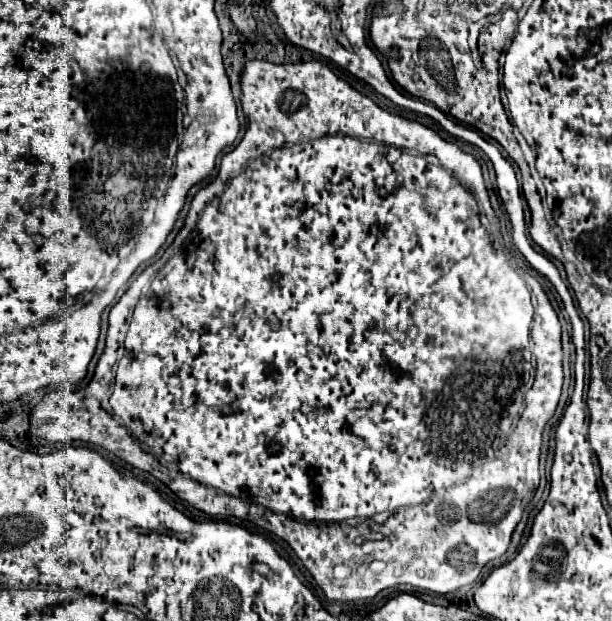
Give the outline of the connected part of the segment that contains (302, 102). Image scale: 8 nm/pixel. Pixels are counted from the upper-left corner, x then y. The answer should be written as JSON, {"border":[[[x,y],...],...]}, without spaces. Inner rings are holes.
{"border":[[[255,59],[255,61],[247,61],[247,63],[245,63],[245,69],[243,69],[243,77],[241,77],[241,87],[243,87],[243,97],[241,97],[241,105],[243,105],[243,113],[245,113],[245,117],[247,117],[247,131],[245,131],[245,137],[243,137],[243,141],[241,141],[241,143],[239,143],[239,145],[237,145],[237,147],[235,147],[235,149],[233,149],[233,151],[231,151],[231,153],[227,153],[227,155],[225,155],[225,157],[223,157],[223,161],[221,161],[221,169],[219,169],[219,175],[217,175],[217,179],[215,179],[215,181],[213,181],[213,183],[209,183],[209,185],[207,185],[207,187],[205,187],[205,189],[201,189],[201,191],[199,191],[199,193],[197,193],[197,195],[195,195],[195,199],[193,199],[193,203],[191,203],[191,209],[189,209],[189,215],[187,215],[187,221],[185,221],[185,227],[183,227],[183,229],[181,229],[181,231],[179,231],[179,233],[177,233],[177,237],[175,237],[175,241],[173,241],[173,243],[171,243],[171,247],[169,247],[169,249],[167,249],[167,251],[165,251],[165,255],[163,255],[163,257],[161,257],[161,259],[169,259],[169,261],[171,261],[171,259],[173,259],[173,275],[171,275],[171,277],[173,277],[173,293],[171,293],[171,291],[167,291],[167,289],[165,289],[165,285],[167,285],[167,283],[169,283],[169,279],[167,279],[167,277],[169,277],[169,275],[165,275],[165,267],[163,267],[163,269],[161,269],[161,271],[159,271],[159,273],[157,273],[157,281],[163,281],[163,283],[157,283],[157,285],[159,285],[159,287],[155,287],[155,291],[151,291],[151,283],[155,283],[155,279],[151,279],[151,275],[145,275],[145,271],[143,271],[143,273],[141,273],[141,275],[139,275],[139,277],[137,277],[137,279],[135,279],[135,281],[133,281],[133,283],[131,283],[131,287],[129,287],[129,291],[127,291],[127,293],[125,293],[125,295],[123,295],[123,297],[125,297],[125,301],[127,301],[127,303],[125,303],[125,307],[127,307],[127,305],[131,305],[131,307],[133,307],[133,305],[135,305],[135,303],[137,303],[137,305],[135,305],[135,309],[133,309],[133,319],[131,319],[131,323],[129,323],[129,333],[127,333],[127,337],[125,337],[125,357],[123,357],[123,359],[121,359],[121,363],[119,363],[119,367],[117,367],[117,377],[115,377],[115,387],[113,387],[113,395],[111,395],[111,399],[109,399],[109,403],[111,403],[111,409],[113,409],[113,415],[115,415],[115,417],[117,417],[117,419],[121,419],[121,423],[123,423],[123,425],[125,425],[125,427],[119,427],[119,423],[115,423],[115,419],[113,419],[113,415],[111,415],[111,413],[109,413],[109,411],[105,411],[105,409],[103,409],[103,403],[101,403],[101,401],[103,401],[103,397],[105,397],[105,395],[107,395],[107,393],[99,393],[99,389],[95,389],[95,383],[89,383],[89,385],[87,385],[87,387],[85,387],[85,389],[79,389],[79,391],[69,391],[69,389],[67,389],[67,391],[65,391],[65,389],[63,389],[63,387],[57,387],[57,389],[53,389],[53,391],[51,391],[51,393],[47,393],[47,395],[45,395],[45,397],[43,397],[43,401],[41,401],[41,403],[39,403],[39,405],[35,405],[35,407],[33,407],[33,411],[31,411],[31,433],[33,433],[33,435],[35,435],[35,437],[41,437],[41,439],[45,439],[45,441],[53,441],[53,443],[69,443],[69,441],[85,441],[85,439],[87,439],[87,437],[91,437],[91,443],[95,443],[95,445],[99,445],[99,447],[103,447],[103,449],[107,449],[107,451],[109,451],[109,453],[113,453],[113,455],[117,455],[117,457],[121,457],[121,459],[123,459],[123,461],[125,461],[125,463],[129,463],[129,465],[133,465],[133,467],[137,467],[137,469],[143,469],[143,471],[147,471],[147,473],[151,473],[151,475],[155,475],[155,477],[157,477],[157,479],[159,479],[159,481],[163,481],[163,483],[165,483],[165,485],[167,485],[167,487],[169,487],[169,489],[171,489],[171,491],[175,491],[175,493],[177,493],[177,495],[179,495],[179,497],[181,497],[181,499],[185,499],[185,501],[187,501],[187,503],[191,503],[191,505],[193,505],[193,507],[197,507],[197,509],[199,509],[199,511],[203,511],[203,513],[209,513],[209,515],[233,515],[233,517],[239,517],[239,519],[249,519],[249,521],[253,521],[253,523],[255,523],[255,525],[259,525],[259,527],[263,527],[263,529],[267,529],[267,531],[271,531],[271,533],[275,533],[275,535],[277,535],[277,537],[281,537],[281,539],[285,539],[285,541],[287,541],[287,543],[289,543],[289,545],[291,545],[291,547],[293,547],[293,549],[295,549],[295,553],[297,553],[297,555],[299,555],[299,559],[301,559],[301,561],[303,561],[303,565],[305,565],[305,567],[307,567],[307,571],[309,571],[309,573],[311,573],[311,575],[313,575],[313,579],[315,579],[315,581],[317,581],[317,585],[319,585],[319,587],[321,587],[321,589],[323,589],[323,593],[325,593],[325,595],[327,595],[327,599],[331,599],[331,601],[359,601],[359,599],[373,599],[373,597],[375,597],[375,595],[377,595],[377,593],[381,593],[381,591],[383,591],[383,589],[387,589],[387,587],[395,587],[395,585],[413,585],[413,587],[419,587],[419,589],[427,589],[427,591],[433,591],[433,593],[439,593],[439,595],[445,595],[445,593],[451,593],[451,591],[457,591],[457,589],[461,589],[461,587],[465,587],[465,585],[471,585],[471,583],[475,583],[475,581],[477,581],[477,577],[479,577],[479,573],[481,573],[481,569],[483,569],[483,567],[485,567],[485,565],[487,565],[487,563],[489,563],[489,561],[493,561],[493,559],[499,559],[499,557],[501,557],[501,555],[503,555],[503,553],[505,553],[505,551],[507,551],[507,547],[509,547],[509,543],[511,543],[511,535],[513,535],[513,531],[515,531],[515,527],[517,527],[517,523],[519,523],[519,521],[521,521],[521,517],[523,517],[523,509],[525,509],[525,507],[523,507],[523,501],[531,501],[531,499],[533,499],[533,495],[535,495],[535,491],[537,491],[537,487],[539,487],[539,457],[541,457],[541,443],[543,443],[543,429],[545,429],[545,425],[547,425],[547,423],[549,423],[549,419],[551,419],[551,417],[553,417],[553,413],[555,413],[555,409],[557,409],[557,403],[559,403],[559,395],[561,395],[561,383],[563,383],[563,367],[561,367],[561,359],[563,359],[563,353],[561,353],[561,325],[559,325],[559,319],[557,319],[557,313],[555,313],[555,311],[553,311],[553,307],[551,307],[551,303],[549,303],[549,299],[547,299],[547,295],[545,295],[545,291],[543,291],[543,289],[541,289],[541,285],[539,285],[539,282],[538,282],[538,281],[537,281],[537,280],[536,280],[536,278],[535,278],[535,277],[534,277],[534,276],[532,276],[532,275],[531,275],[531,274],[530,274],[530,273],[529,273],[529,272],[527,272],[527,271],[525,271],[525,270],[523,270],[523,269],[522,269],[522,268],[521,268],[521,267],[519,267],[519,266],[518,266],[518,264],[517,264],[517,262],[516,262],[516,260],[515,260],[515,258],[514,258],[514,256],[513,256],[513,255],[512,255],[512,254],[511,254],[511,252],[510,252],[510,250],[509,250],[509,249],[508,249],[508,248],[507,248],[507,247],[506,247],[506,246],[505,246],[505,245],[504,245],[504,241],[503,241],[503,238],[502,238],[502,235],[501,235],[501,232],[500,232],[500,223],[499,223],[499,219],[497,219],[497,215],[495,215],[495,211],[493,211],[493,208],[492,208],[492,205],[491,205],[491,202],[490,202],[490,198],[489,198],[489,195],[488,195],[488,192],[487,192],[487,189],[486,189],[486,187],[485,187],[485,183],[484,183],[484,179],[483,179],[483,174],[482,174],[482,169],[481,169],[481,165],[479,165],[479,163],[477,163],[477,159],[475,159],[475,157],[473,157],[473,155],[469,155],[469,153],[463,153],[463,151],[461,151],[461,149],[459,149],[459,147],[457,147],[457,145],[455,145],[455,143],[447,143],[447,141],[445,141],[445,139],[441,139],[441,137],[439,137],[439,135],[437,135],[437,133],[435,133],[435,131],[433,131],[433,129],[429,129],[429,127],[425,127],[425,125],[422,125],[422,124],[421,124],[421,123],[419,123],[419,122],[417,122],[417,121],[415,121],[415,120],[411,120],[411,119],[405,119],[405,117],[401,117],[401,116],[399,116],[399,115],[395,115],[395,114],[391,114],[391,113],[389,113],[389,112],[387,112],[387,111],[385,111],[385,110],[383,110],[383,109],[381,109],[381,107],[377,107],[377,105],[375,105],[375,103],[373,103],[373,101],[371,101],[371,99],[367,99],[367,97],[365,97],[365,95],[361,95],[361,93],[359,93],[359,91],[355,91],[355,89],[353,89],[353,87],[351,87],[351,85],[349,85],[349,83],[345,83],[345,81],[343,81],[343,79],[339,79],[339,77],[337,77],[337,75],[335,75],[335,73],[333,73],[333,71],[331,71],[331,69],[329,69],[329,67],[327,67],[327,65],[323,65],[323,63],[321,63],[321,61],[307,61],[307,63],[289,63],[289,65],[275,65],[275,63],[267,63],[267,61],[257,61],[257,59]],[[425,155],[433,155],[433,157],[437,157],[437,161],[439,161],[439,163],[437,163],[437,165],[435,165],[435,163],[429,163],[429,161],[427,161],[427,159],[425,159]],[[139,441],[141,441],[141,443],[145,443],[145,445],[147,445],[147,447],[149,447],[149,449],[141,449],[141,443],[139,443]],[[153,455],[155,455],[155,457],[157,457],[157,459],[159,459],[159,461],[161,461],[161,463],[163,463],[163,465],[165,465],[165,463],[167,463],[167,465],[171,465],[171,467],[177,467],[177,469],[179,469],[179,471],[181,471],[181,473],[173,473],[173,471],[169,471],[169,469],[167,469],[167,467],[163,467],[163,465],[161,465],[161,463],[159,463],[159,461],[157,461],[157,459],[155,459],[155,457],[153,457]],[[386,511],[389,511],[389,512],[390,512],[390,513],[391,513],[391,517],[389,517],[389,519],[387,519],[387,521],[385,521],[385,529],[387,529],[387,533],[391,533],[391,535],[393,535],[393,539],[391,539],[391,547],[389,547],[389,549],[387,549],[387,551],[377,551],[377,553],[373,553],[373,561],[371,561],[371,563],[361,563],[361,559],[355,559],[355,551],[361,551],[361,549],[357,549],[357,545],[355,545],[355,539],[357,539],[357,529],[355,529],[355,531],[353,531],[353,533],[351,533],[351,535],[349,535],[349,527],[347,527],[347,525],[350,525],[350,526],[356,526],[356,525],[358,525],[358,524],[360,524],[360,523],[361,523],[361,522],[362,522],[362,519],[361,519],[361,518],[351,518],[351,517],[365,517],[365,519],[367,519],[367,518],[372,518],[372,517],[373,517],[373,516],[375,516],[375,515],[377,515],[377,514],[379,514],[379,513],[383,513],[383,512],[386,512]],[[341,563],[345,563],[345,565],[349,565],[349,563],[355,563],[355,565],[351,565],[351,575],[349,575],[349,577],[347,577],[347,579],[345,579],[345,581],[337,581],[337,579],[335,579],[335,575],[333,575],[333,569],[335,569],[335,567],[337,567],[337,565],[341,565]]]}

